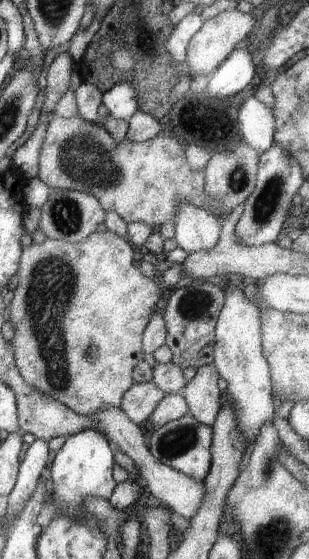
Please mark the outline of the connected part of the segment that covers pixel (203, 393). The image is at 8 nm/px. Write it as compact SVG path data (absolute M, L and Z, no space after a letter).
M212 363L195 370L196 374L181 389L187 414L193 416L199 424L211 426L217 412L223 406L223 392L217 388L217 372Z

